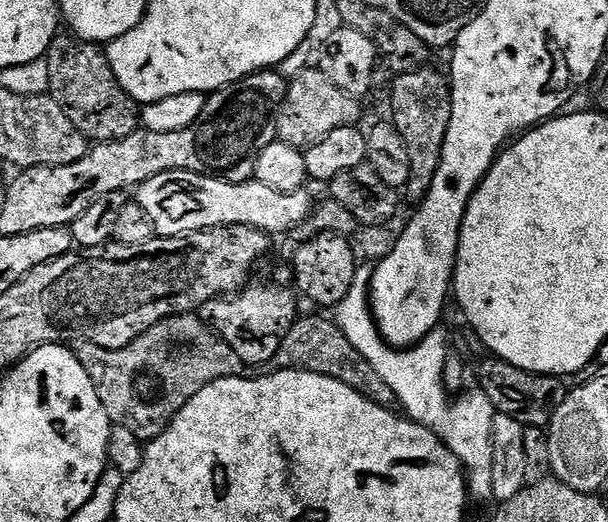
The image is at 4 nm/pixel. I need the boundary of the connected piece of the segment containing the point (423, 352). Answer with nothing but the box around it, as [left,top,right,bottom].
[336,266,496,501]

